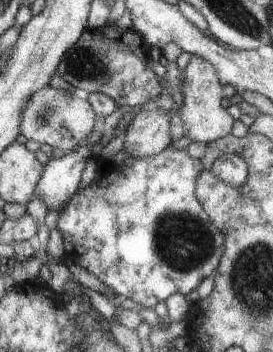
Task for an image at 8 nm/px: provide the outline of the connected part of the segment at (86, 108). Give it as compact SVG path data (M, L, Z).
M48 85L30 97L28 105L25 106L24 116L21 118L21 134L28 140L48 144L53 149L58 147L60 150L72 150L79 146L94 128L97 114L94 114L92 107L90 102L78 100L78 96Z

